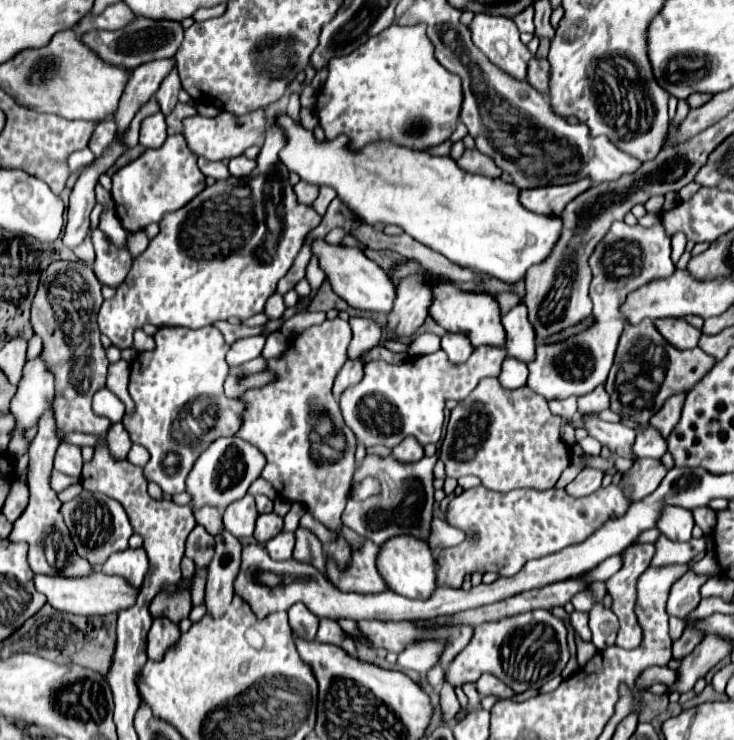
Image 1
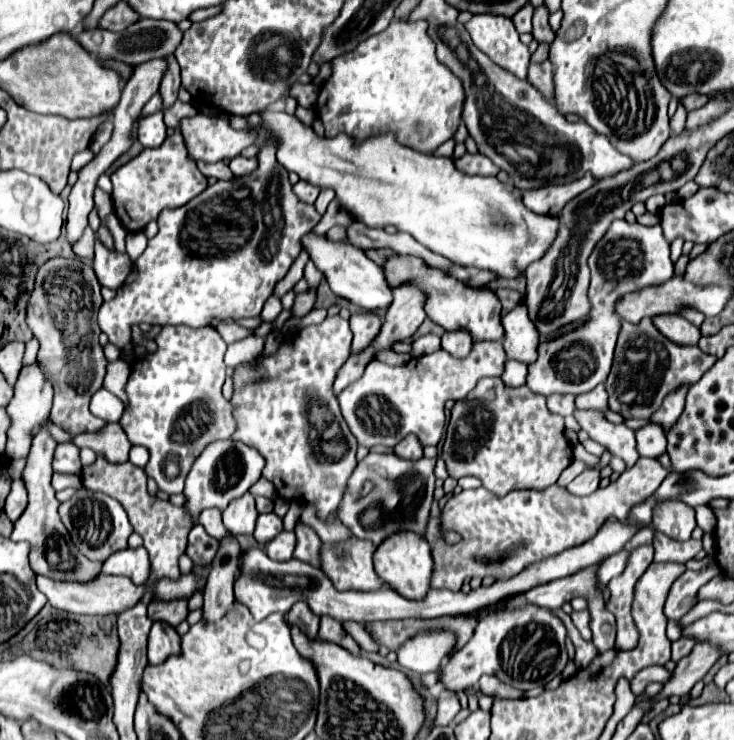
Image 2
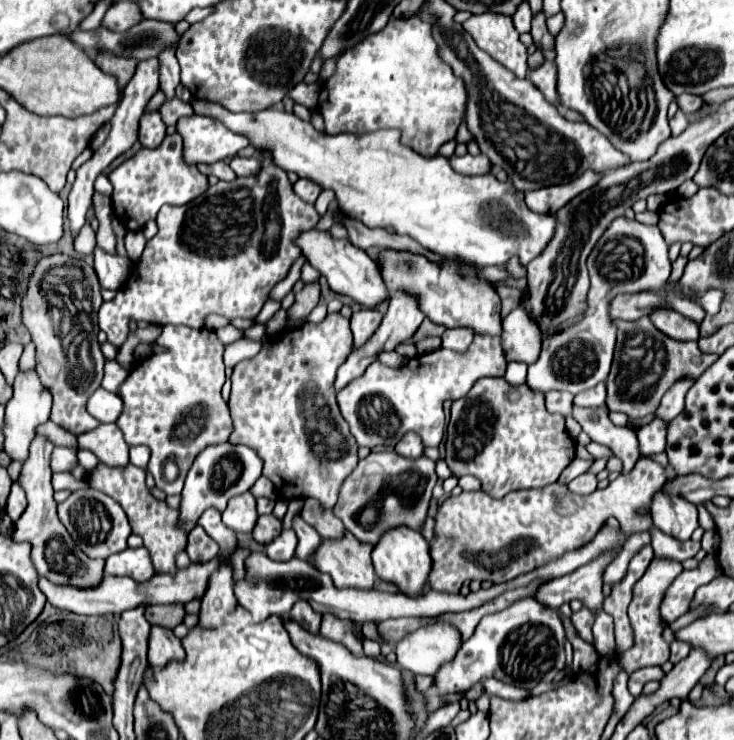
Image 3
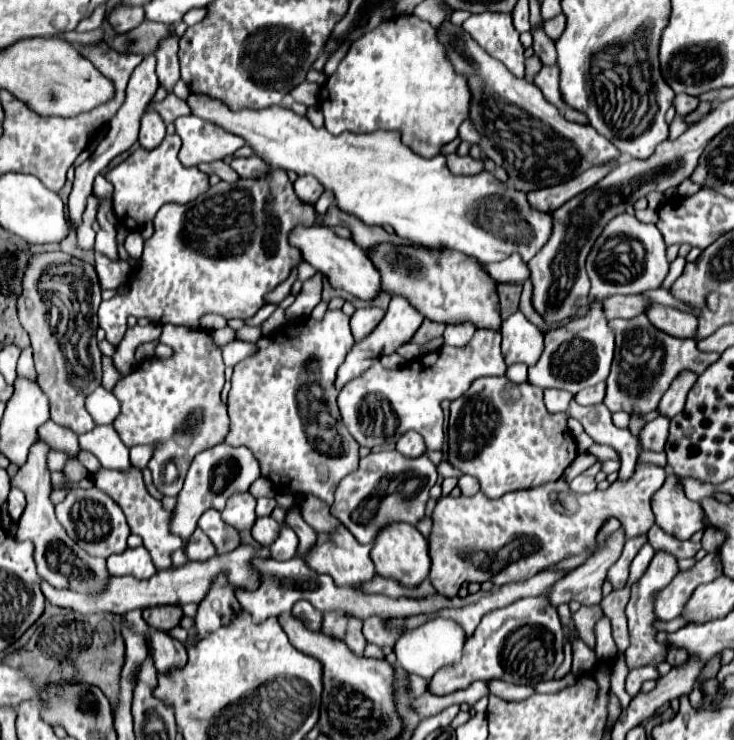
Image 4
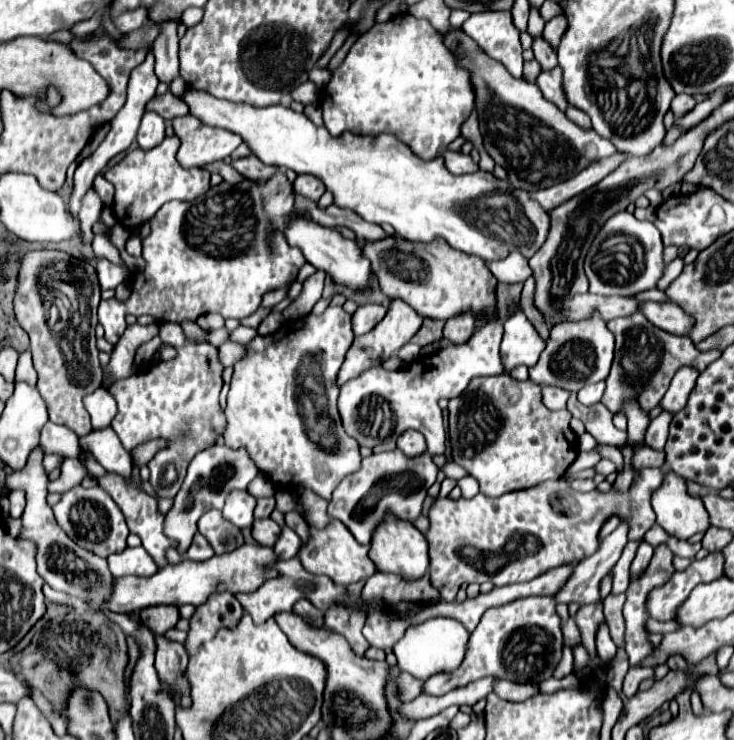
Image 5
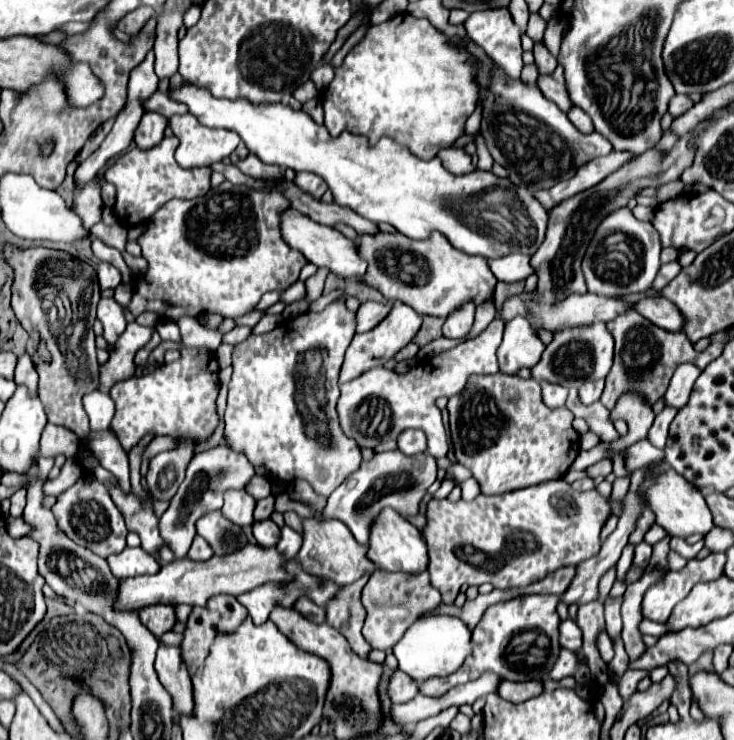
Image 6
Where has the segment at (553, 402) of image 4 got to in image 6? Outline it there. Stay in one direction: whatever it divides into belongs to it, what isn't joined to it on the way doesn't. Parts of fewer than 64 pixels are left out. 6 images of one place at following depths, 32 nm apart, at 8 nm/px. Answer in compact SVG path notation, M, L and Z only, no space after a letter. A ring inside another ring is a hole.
M540 382L542 386L542 396L544 396L544 404L548 404L550 408L554 406L564 406L568 390L560 384L550 384L550 382Z

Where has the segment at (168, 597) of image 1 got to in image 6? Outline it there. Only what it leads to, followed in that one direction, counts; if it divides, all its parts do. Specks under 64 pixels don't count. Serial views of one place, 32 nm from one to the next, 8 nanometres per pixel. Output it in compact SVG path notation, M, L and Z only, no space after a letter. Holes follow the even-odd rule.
M156 604L156 606L148 606L148 608L140 608L140 620L144 620L144 626L156 636L160 638L164 632L168 632L174 624L174 608L168 608L168 604Z

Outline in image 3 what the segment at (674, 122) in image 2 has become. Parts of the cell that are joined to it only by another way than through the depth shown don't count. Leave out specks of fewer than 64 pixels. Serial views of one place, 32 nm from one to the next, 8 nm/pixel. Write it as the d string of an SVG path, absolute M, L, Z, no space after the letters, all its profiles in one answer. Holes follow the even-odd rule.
M678 110L676 112L676 116L670 120L670 130L672 130L672 136L678 136L678 134L682 134L684 130L686 130L686 126L688 126L688 118Z

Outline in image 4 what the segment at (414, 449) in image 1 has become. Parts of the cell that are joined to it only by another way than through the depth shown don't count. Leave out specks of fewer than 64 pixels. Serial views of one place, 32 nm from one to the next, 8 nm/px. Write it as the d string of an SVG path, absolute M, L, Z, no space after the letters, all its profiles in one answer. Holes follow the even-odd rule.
M408 430L408 432L398 440L396 450L402 452L404 456L408 456L408 458L418 458L418 456L422 456L422 454L426 452L426 444L424 444L424 438L422 438L418 432Z

